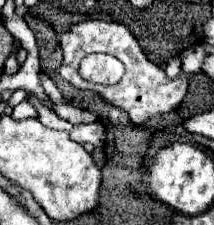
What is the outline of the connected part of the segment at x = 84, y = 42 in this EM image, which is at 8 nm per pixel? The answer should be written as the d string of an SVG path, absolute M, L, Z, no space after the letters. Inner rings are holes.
M87 20L87 22L75 24L75 26L71 26L69 32L65 32L61 36L61 50L63 50L63 64L59 68L59 74L67 82L71 82L75 88L93 90L99 96L103 96L107 102L111 102L113 106L127 110L133 124L145 124L147 120L151 120L159 114L167 114L167 112L175 110L183 102L189 82L193 78L193 74L187 74L187 72L181 72L177 78L169 78L163 68L159 68L157 64L147 60L145 52L141 50L137 38L129 32L129 28L123 24L117 24L117 22ZM91 52L107 52L107 54L113 54L115 58L119 58L125 64L125 76L113 86L101 86L101 84L83 80L83 76L79 74L79 62L81 62L81 58L85 58Z

